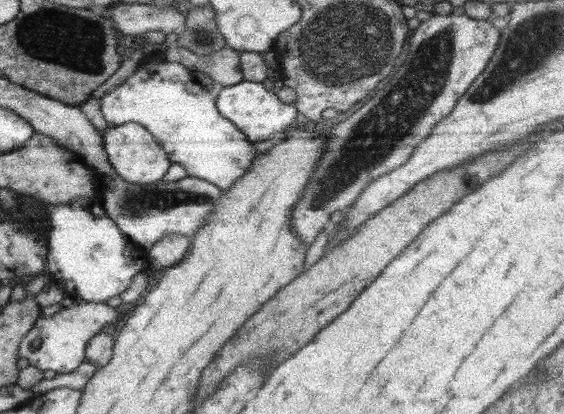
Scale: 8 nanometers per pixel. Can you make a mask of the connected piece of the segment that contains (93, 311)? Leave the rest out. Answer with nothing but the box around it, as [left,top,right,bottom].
[18,302,121,373]

